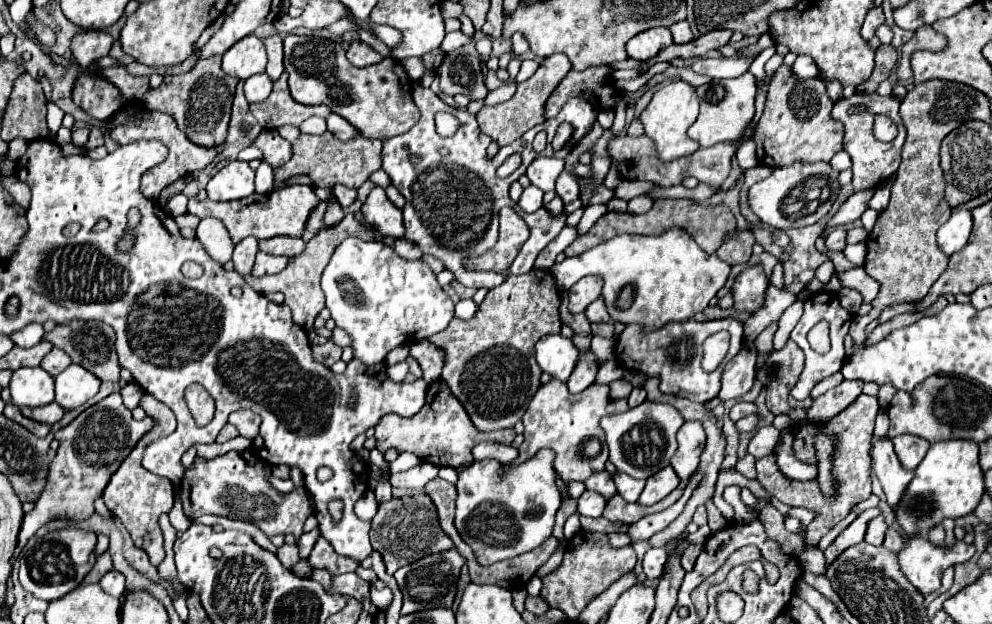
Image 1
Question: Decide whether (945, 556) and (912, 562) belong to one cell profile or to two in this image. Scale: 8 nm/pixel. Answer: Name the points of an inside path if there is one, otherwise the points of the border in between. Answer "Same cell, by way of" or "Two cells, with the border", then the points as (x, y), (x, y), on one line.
Same cell, by way of (931, 566)

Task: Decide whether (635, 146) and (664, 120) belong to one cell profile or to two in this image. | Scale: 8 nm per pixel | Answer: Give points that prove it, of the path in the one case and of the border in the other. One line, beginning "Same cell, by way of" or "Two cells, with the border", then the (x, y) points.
Two cells, with the border (644, 134), (654, 141), (660, 159), (665, 162), (678, 159), (678, 157), (683, 157), (684, 155), (691, 155), (701, 146)

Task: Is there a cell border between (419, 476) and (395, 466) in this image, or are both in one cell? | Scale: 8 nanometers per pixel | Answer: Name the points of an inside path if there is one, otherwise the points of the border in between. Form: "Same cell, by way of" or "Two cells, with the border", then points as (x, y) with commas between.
Two cells, with the border (393, 476), (398, 473), (406, 472), (418, 466), (421, 462)

